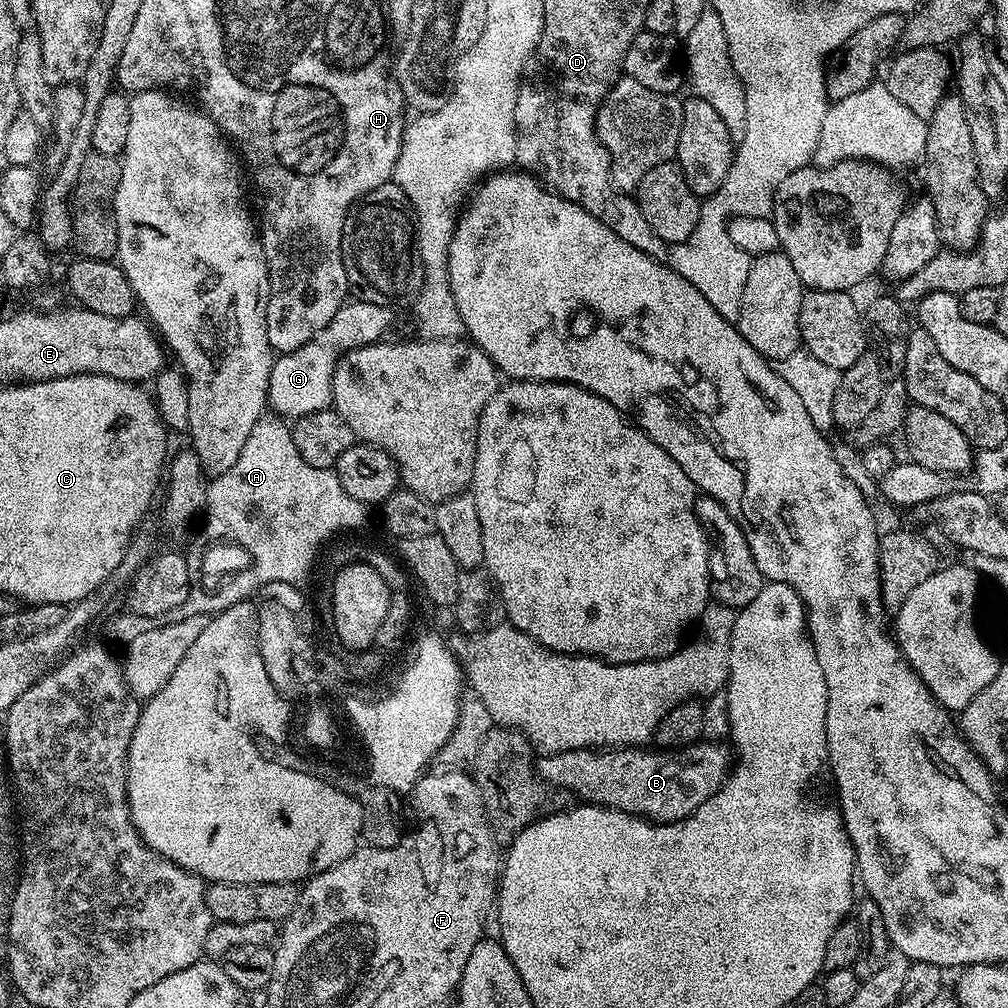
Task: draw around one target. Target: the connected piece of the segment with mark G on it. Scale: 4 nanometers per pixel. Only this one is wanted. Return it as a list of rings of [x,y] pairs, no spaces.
[[[358,299],[347,301],[310,342],[298,350],[281,353],[273,361],[268,387],[269,407],[277,415],[290,420],[329,409],[332,403],[333,372],[337,362],[347,352],[379,343],[394,322],[393,312],[389,305]]]

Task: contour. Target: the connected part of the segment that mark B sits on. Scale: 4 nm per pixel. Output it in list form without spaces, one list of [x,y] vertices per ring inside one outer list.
[[[697,742],[675,750],[657,750],[652,746],[611,750],[579,748],[573,752],[541,755],[535,761],[536,775],[545,784],[570,792],[577,801],[585,804],[597,804],[600,808],[615,808],[617,812],[639,816],[657,824],[673,824],[696,813],[698,806],[702,806],[702,802],[710,799],[724,785],[734,764],[733,753],[727,747],[724,749],[724,746],[720,742]]]

